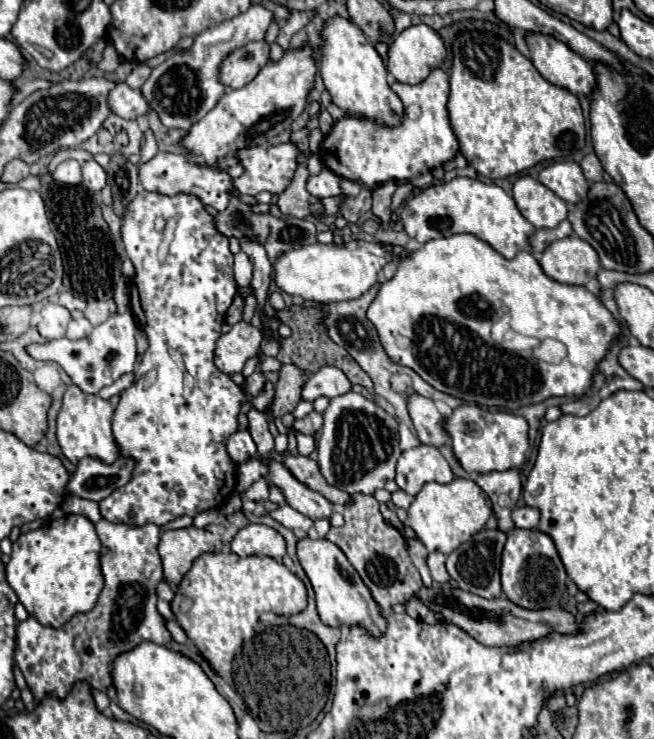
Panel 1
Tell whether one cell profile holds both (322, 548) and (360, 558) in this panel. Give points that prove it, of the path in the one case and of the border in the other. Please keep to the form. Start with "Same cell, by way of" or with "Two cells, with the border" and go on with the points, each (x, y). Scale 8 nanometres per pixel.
Two cells, with the border (325, 537), (339, 546), (343, 554), (347, 556), (353, 568), (359, 573), (361, 580), (369, 588), (373, 600), (377, 602), (382, 613)

